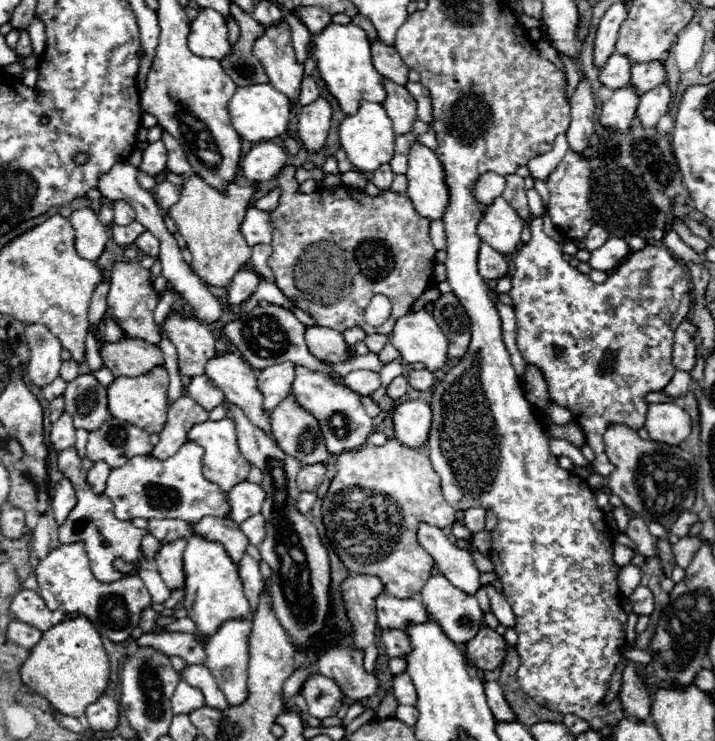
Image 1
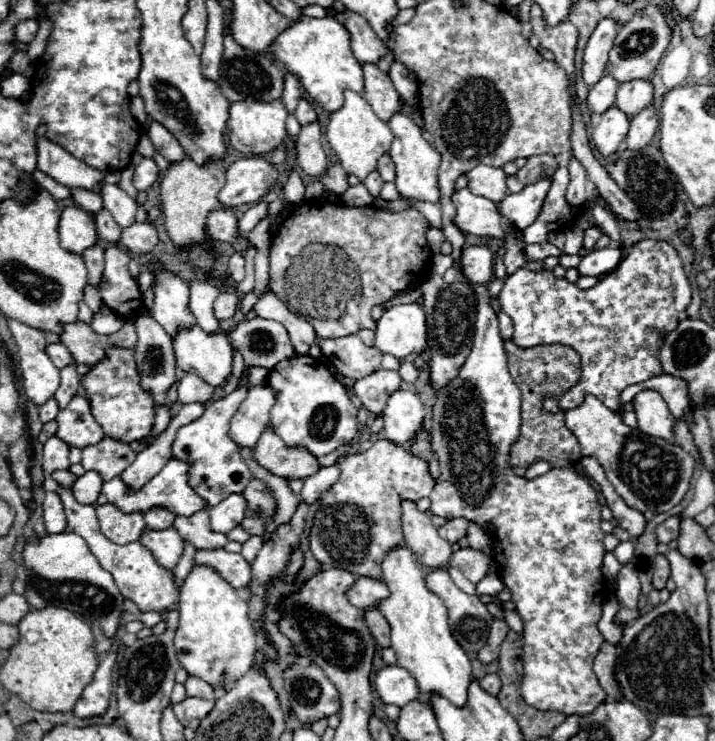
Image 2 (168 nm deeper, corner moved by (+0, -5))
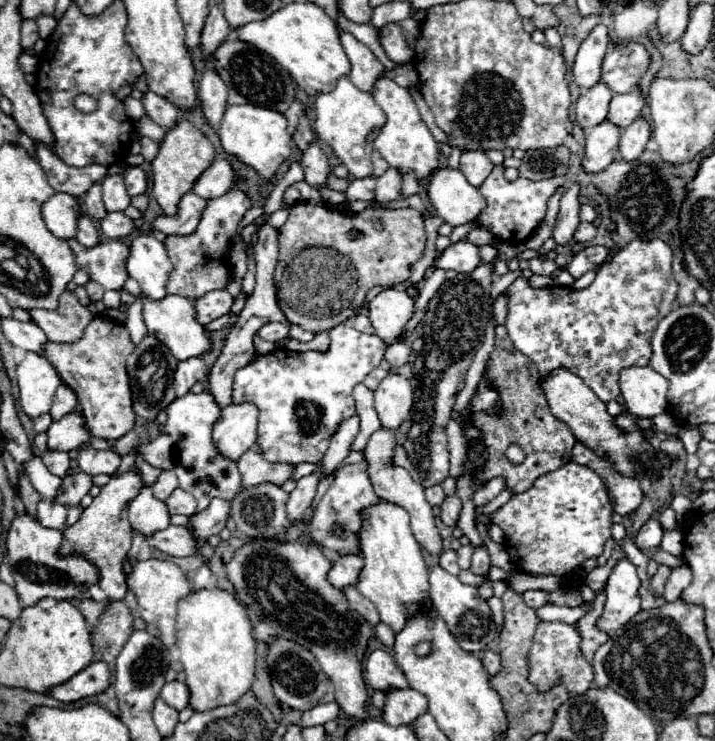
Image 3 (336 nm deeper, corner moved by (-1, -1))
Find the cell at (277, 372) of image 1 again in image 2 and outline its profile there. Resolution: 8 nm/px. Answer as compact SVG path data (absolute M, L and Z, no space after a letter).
M270 385L252 387L248 397L240 403L236 415L230 423L230 437L240 447L254 447L260 439L262 431L268 427L270 409L276 403L278 391Z

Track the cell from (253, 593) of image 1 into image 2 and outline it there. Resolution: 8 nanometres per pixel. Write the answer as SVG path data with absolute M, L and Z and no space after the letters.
M224 549L196 551L194 561L202 565L212 565L234 589L246 589L252 579L250 563L238 553L228 553Z

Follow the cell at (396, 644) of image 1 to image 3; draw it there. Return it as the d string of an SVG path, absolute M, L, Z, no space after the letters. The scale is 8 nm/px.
M349 585L349 587L343 587L343 593L345 593L349 605L351 605L359 615L363 615L371 625L377 625L377 623L379 623L379 613L377 613L375 605L373 605L367 597L363 597L363 595L357 591L357 587L351 587L351 585Z

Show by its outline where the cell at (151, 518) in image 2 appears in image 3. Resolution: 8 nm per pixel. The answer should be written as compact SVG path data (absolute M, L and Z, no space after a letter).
M161 471L161 475L157 477L157 481L155 481L155 485L153 485L153 495L155 495L157 499L165 501L165 499L169 497L169 493L171 493L173 489L177 489L177 487L179 487L179 483L177 483L175 473L173 473L173 471Z

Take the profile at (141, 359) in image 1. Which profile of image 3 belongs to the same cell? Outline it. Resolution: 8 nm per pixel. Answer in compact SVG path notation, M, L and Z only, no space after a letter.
M69 289L59 295L55 309L29 309L27 313L31 315L31 321L45 331L47 339L55 343L79 341L89 323L87 307L83 307Z

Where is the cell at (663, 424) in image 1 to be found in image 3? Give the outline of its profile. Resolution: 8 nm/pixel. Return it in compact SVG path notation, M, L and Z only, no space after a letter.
M625 367L619 373L621 397L631 413L639 417L653 417L665 413L667 403L667 387L669 381L651 367Z

